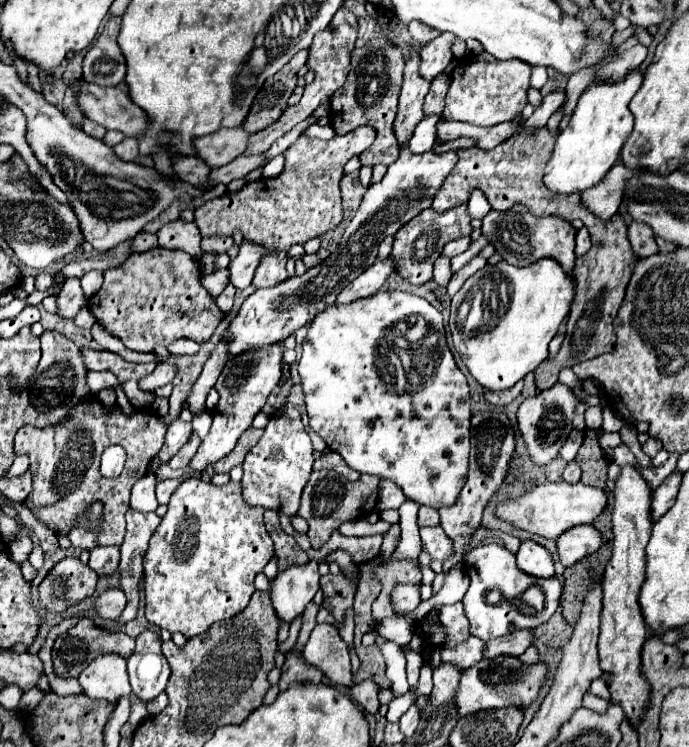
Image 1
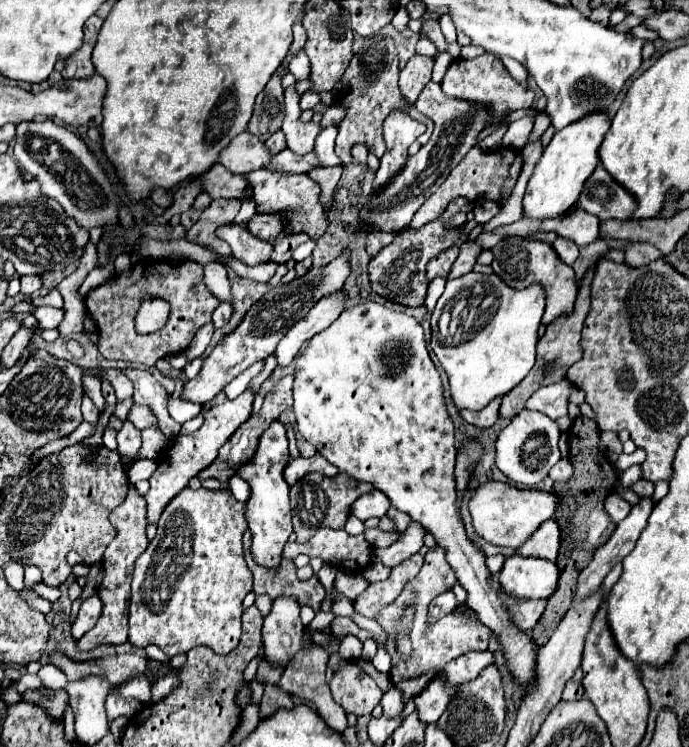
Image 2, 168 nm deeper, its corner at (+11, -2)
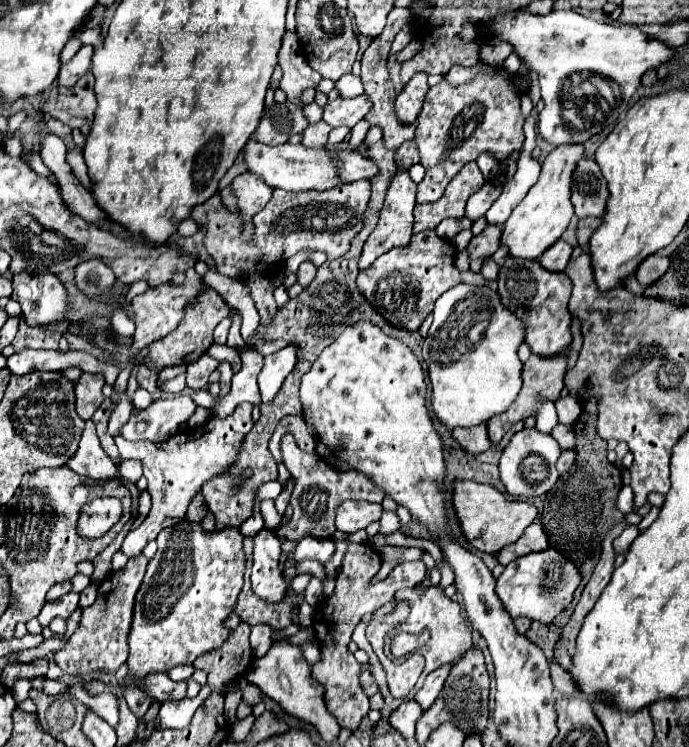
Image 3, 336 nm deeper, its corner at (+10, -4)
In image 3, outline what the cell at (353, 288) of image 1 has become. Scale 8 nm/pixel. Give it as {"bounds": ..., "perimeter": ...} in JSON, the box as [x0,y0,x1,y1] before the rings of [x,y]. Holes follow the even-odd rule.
{"bounds":[258,344,296,404],"perimeter":[[[294,344],[286,346],[280,352],[274,352],[264,358],[264,368],[258,376],[258,388],[260,388],[260,404],[272,402],[278,390],[282,388],[286,376],[294,370],[296,364],[296,348]]]}

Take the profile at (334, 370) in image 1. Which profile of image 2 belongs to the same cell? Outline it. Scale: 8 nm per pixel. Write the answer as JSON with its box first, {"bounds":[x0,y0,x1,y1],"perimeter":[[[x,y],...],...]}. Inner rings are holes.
{"bounds":[293,302,535,686],"perimeter":[[[363,302],[341,312],[341,316],[323,332],[315,334],[303,354],[295,358],[295,384],[293,384],[293,412],[297,416],[297,432],[317,448],[333,466],[349,474],[355,480],[371,482],[381,490],[395,508],[407,512],[415,522],[427,528],[435,540],[445,546],[449,564],[457,570],[457,582],[467,590],[467,606],[477,612],[477,618],[493,630],[501,640],[503,656],[521,686],[529,686],[535,680],[535,650],[531,638],[511,624],[509,614],[497,600],[495,588],[487,582],[485,556],[467,538],[465,528],[455,508],[455,436],[453,422],[445,406],[445,394],[439,370],[435,368],[425,342],[423,326],[405,312],[395,312],[377,302]],[[401,350],[407,354],[409,370],[389,370],[387,354]]]}

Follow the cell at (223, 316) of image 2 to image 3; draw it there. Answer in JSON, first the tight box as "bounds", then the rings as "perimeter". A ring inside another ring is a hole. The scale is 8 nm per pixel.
{"bounds":[214,318,232,344],"perimeter":[[[224,318],[224,320],[216,326],[216,330],[214,330],[214,342],[218,342],[218,344],[226,344],[226,336],[228,336],[228,328],[230,328],[230,324],[232,324],[232,320],[230,320],[230,318]]]}

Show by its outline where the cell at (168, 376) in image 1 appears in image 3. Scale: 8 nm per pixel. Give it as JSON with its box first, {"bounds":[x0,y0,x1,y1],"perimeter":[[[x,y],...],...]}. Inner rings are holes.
{"bounds":[74,372,104,420],"perimeter":[[[82,372],[82,376],[74,382],[74,392],[76,392],[76,412],[82,420],[90,420],[94,414],[92,410],[100,408],[104,394],[104,376],[102,374],[88,374]]]}

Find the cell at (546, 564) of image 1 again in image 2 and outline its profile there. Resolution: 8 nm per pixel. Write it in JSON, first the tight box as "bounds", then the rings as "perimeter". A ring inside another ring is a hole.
{"bounds":[499,554,557,600],"perimeter":[[[517,554],[505,560],[499,574],[503,590],[523,600],[549,598],[557,588],[557,578],[557,564],[543,558],[525,558]]]}

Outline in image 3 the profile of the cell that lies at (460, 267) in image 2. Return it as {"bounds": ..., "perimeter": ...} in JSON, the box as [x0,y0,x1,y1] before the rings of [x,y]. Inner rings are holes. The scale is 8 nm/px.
{"bounds":[468,224,502,260],"perimeter":[[[486,224],[484,232],[480,236],[474,236],[472,242],[468,244],[470,260],[492,256],[498,250],[500,234],[502,234],[502,226],[498,226],[498,224]]]}

